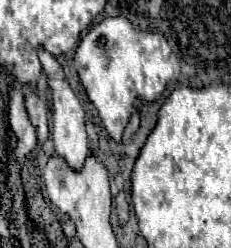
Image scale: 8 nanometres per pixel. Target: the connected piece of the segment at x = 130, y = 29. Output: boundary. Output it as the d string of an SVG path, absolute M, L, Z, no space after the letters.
M123 16L105 18L95 24L77 46L73 66L87 90L89 100L99 112L105 130L115 142L121 142L123 130L127 128L131 116L145 104L153 104L175 80L179 72L179 60L157 30L145 30L129 22Z

